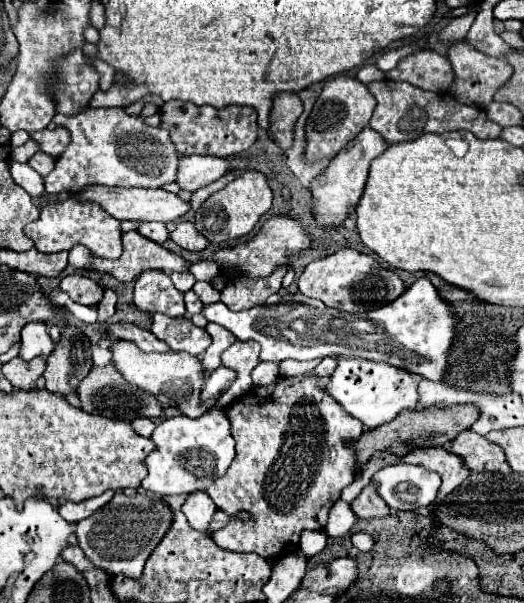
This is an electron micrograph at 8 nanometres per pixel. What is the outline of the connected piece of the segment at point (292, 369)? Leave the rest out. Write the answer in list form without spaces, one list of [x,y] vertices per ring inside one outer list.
[[[291,359],[284,360],[279,363],[279,373],[282,377],[304,375],[314,370],[320,362],[320,359],[301,362]]]

